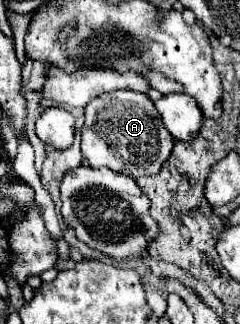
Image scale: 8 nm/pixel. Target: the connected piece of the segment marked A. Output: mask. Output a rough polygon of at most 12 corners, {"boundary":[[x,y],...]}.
{"boundary":[[143,92],[85,106],[91,168],[159,174],[173,136]]}

